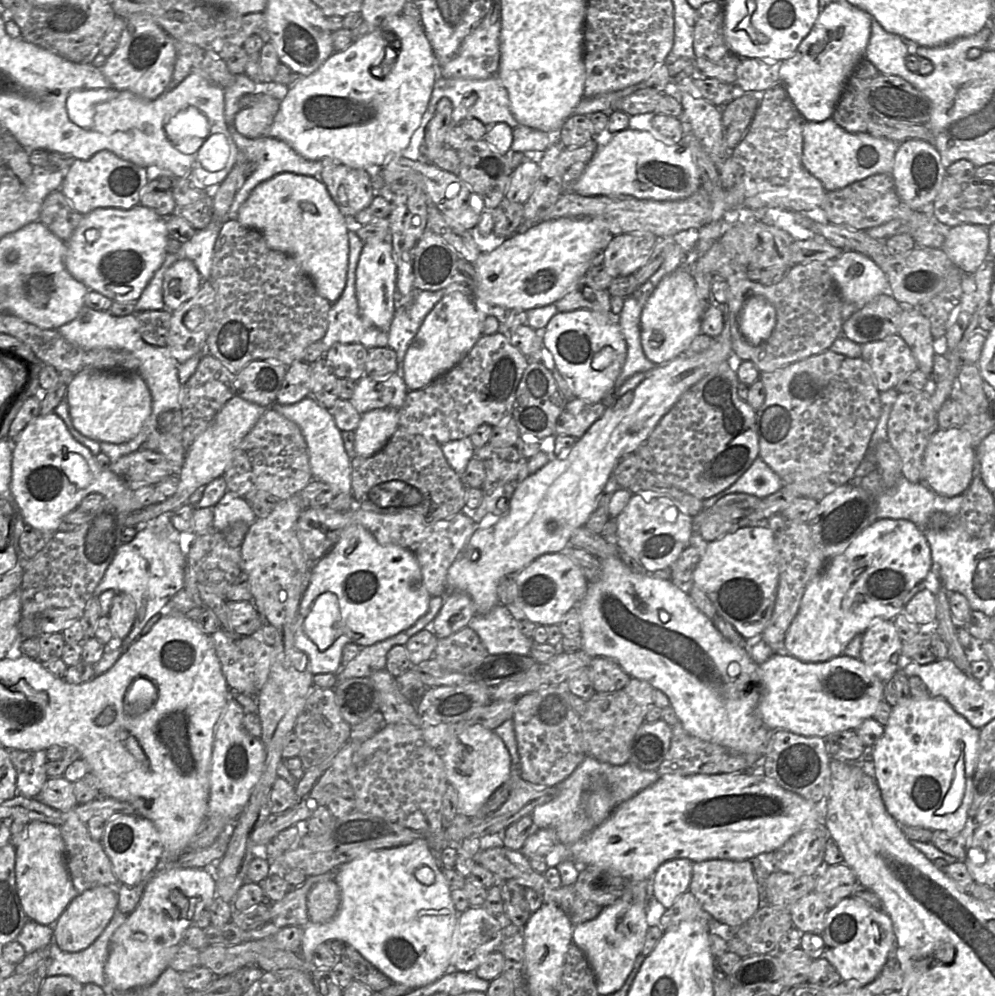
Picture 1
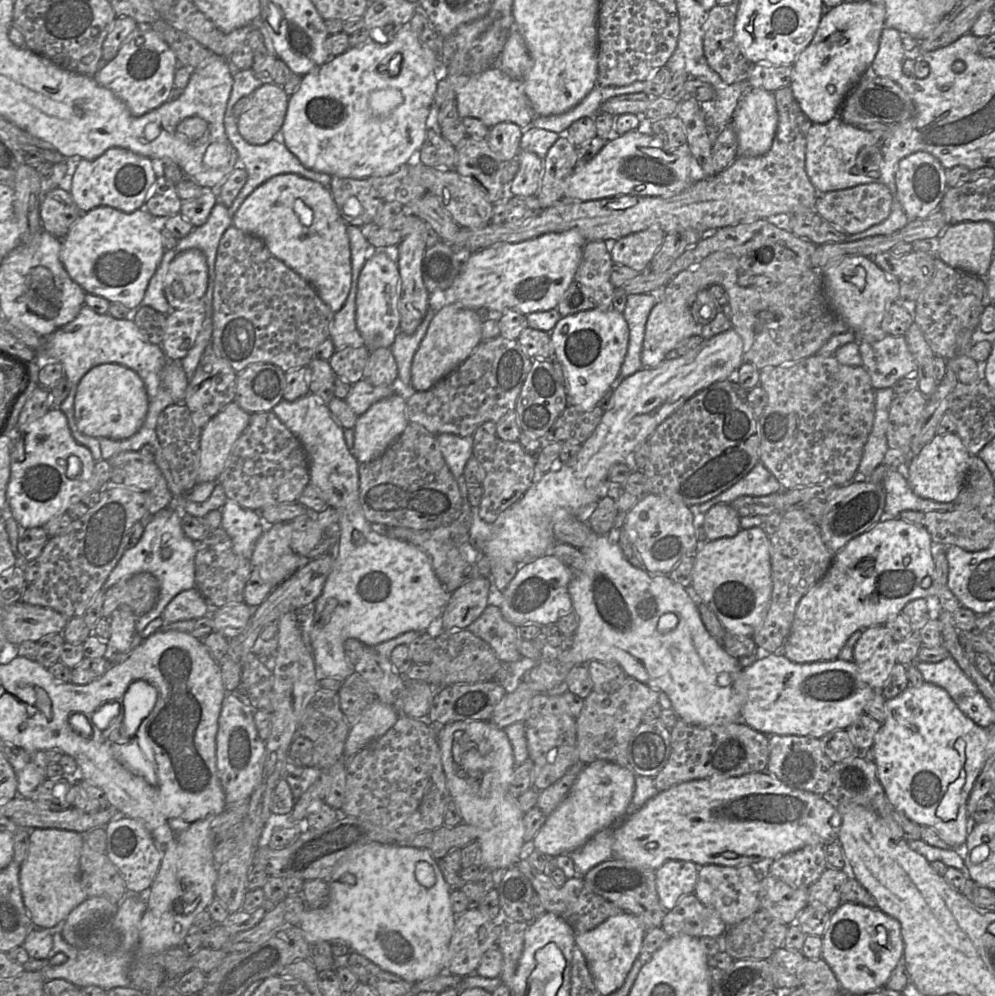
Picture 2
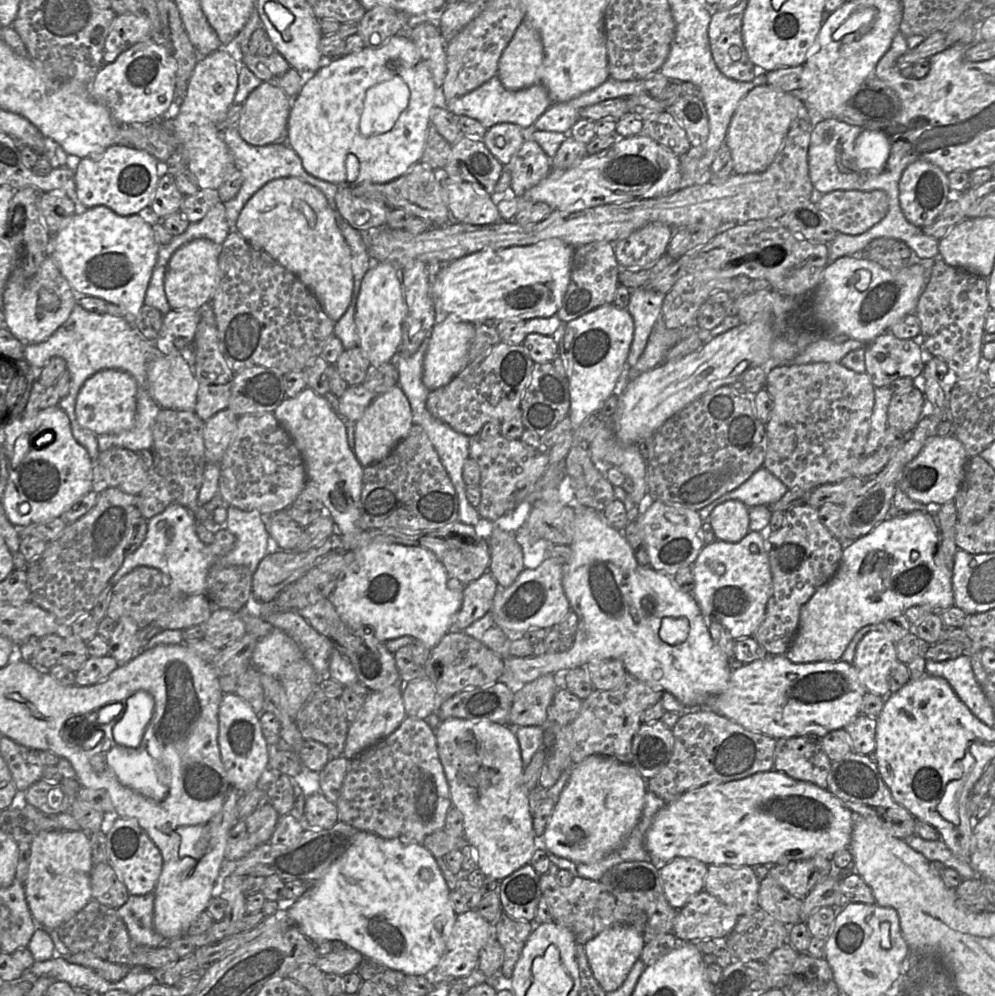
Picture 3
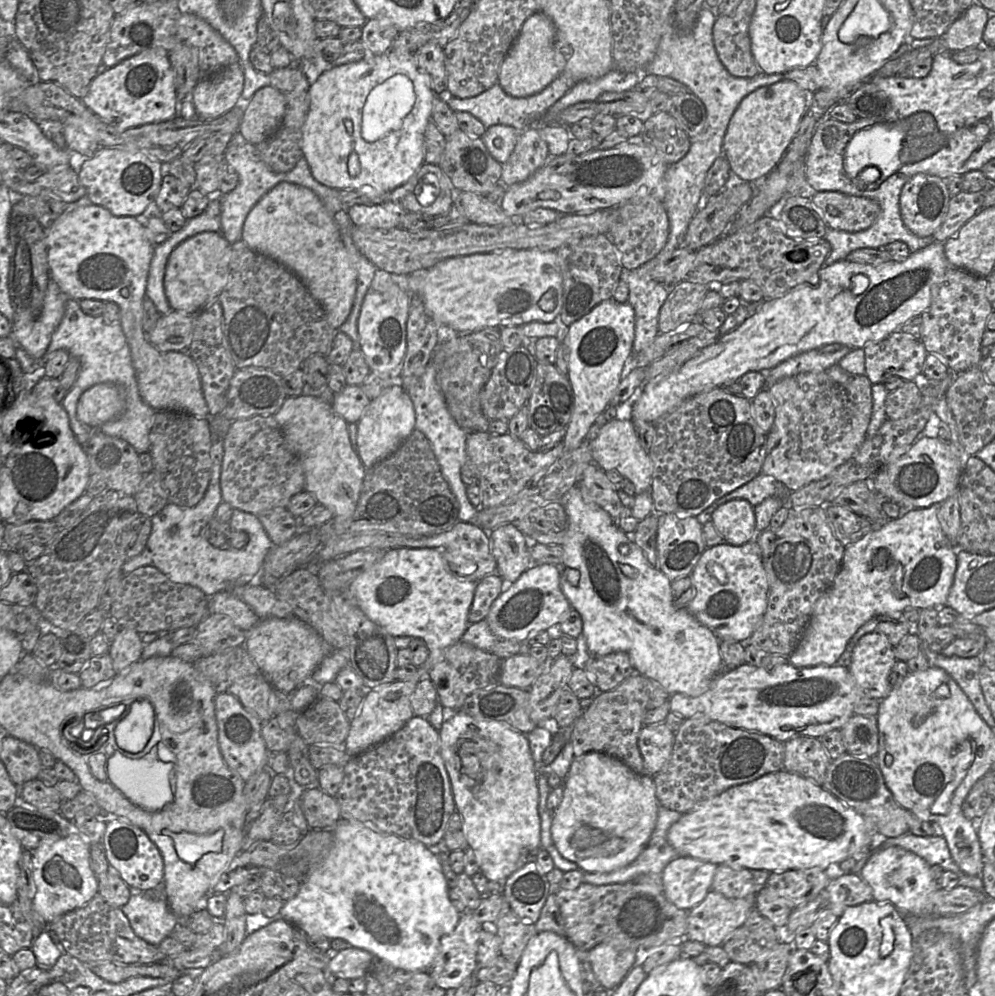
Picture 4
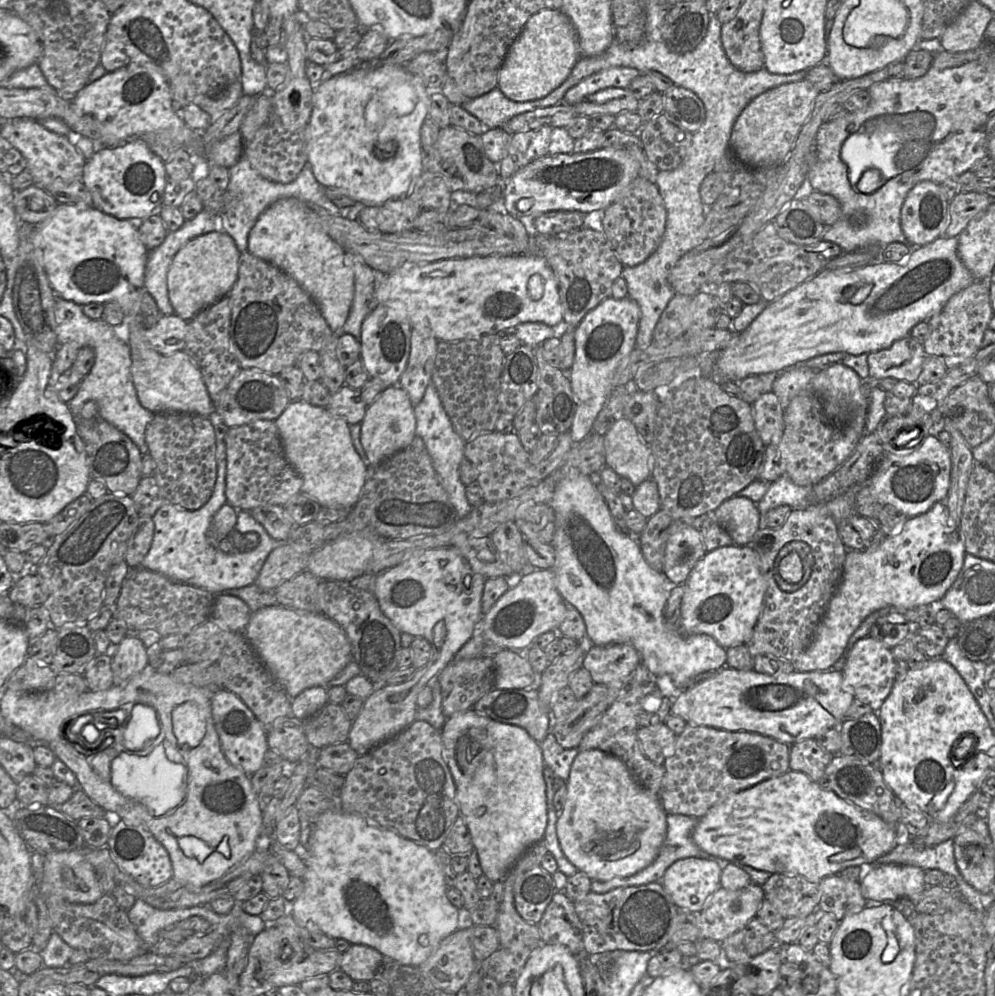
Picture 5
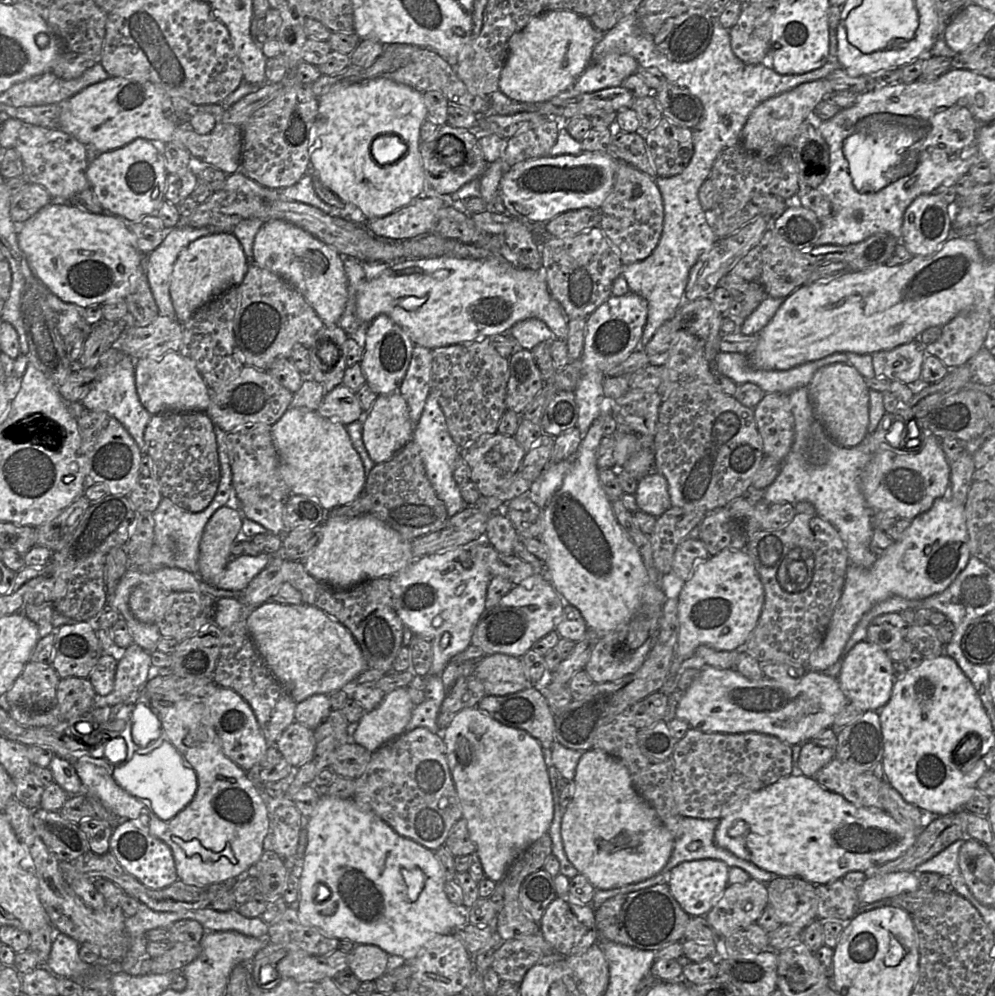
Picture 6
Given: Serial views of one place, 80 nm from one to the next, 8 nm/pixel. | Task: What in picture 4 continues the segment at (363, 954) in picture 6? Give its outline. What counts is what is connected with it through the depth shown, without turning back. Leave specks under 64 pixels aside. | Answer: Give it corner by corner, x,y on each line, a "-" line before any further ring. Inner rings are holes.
352,946
332,952
326,969
348,980
364,978
373,958
370,952

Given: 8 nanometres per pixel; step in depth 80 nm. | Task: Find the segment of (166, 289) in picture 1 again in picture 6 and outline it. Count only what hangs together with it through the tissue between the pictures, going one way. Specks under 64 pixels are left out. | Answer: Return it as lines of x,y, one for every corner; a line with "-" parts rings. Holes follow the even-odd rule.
212,233
191,242
178,255
170,279
170,296
176,320
187,322
199,308
238,286
247,268
248,261
241,244
232,233

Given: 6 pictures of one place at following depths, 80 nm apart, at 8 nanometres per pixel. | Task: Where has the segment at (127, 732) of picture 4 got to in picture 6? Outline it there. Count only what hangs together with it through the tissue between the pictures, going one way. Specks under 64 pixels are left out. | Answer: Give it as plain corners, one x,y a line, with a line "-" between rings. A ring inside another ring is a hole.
138,701
131,715
131,735
134,743
146,747
161,735
161,722
156,713
145,702

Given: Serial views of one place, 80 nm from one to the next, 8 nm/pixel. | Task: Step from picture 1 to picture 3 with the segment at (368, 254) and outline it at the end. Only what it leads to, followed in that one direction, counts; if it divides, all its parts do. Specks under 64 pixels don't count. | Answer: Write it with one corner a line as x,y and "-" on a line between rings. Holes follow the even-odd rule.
374,262
363,277
354,316
359,347
366,354
370,365
391,362
402,342
402,322
405,302
401,272
391,263

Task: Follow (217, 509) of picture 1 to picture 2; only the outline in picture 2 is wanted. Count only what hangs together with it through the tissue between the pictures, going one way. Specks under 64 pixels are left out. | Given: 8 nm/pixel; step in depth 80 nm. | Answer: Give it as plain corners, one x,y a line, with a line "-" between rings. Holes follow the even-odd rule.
227,499
221,512
221,527
229,535
234,553
250,561
256,542
264,532
259,511
242,507

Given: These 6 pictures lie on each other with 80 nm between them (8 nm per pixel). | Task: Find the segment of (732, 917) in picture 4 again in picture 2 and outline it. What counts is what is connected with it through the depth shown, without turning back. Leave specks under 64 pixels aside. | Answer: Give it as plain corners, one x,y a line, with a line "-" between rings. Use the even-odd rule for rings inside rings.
693,893
683,896
676,906
666,913
661,928
670,937
688,935
700,939
703,937
717,938
725,936
728,926
715,910
703,905

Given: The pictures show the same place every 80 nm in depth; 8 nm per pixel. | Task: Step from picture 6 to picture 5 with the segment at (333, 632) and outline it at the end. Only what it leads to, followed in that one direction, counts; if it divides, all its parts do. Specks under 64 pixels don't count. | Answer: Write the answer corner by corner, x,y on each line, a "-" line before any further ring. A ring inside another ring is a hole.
281,605
264,607
252,612
244,635
275,681
292,699
307,688
326,686
352,661
347,635
323,614

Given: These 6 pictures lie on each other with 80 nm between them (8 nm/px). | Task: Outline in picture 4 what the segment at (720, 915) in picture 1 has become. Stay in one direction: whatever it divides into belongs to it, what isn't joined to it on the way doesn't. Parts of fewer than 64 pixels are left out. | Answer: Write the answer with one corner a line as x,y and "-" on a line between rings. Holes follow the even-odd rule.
721,865
716,869
711,890
729,899
742,899
748,895
757,895
760,889
755,884
750,870
735,870

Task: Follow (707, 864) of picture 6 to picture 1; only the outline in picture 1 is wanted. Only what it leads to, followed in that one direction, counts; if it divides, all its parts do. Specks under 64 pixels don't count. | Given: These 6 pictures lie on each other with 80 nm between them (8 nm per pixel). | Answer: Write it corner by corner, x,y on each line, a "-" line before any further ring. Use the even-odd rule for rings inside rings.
679,858
661,864
652,876
652,894
666,909
676,899
689,891
693,864
689,859

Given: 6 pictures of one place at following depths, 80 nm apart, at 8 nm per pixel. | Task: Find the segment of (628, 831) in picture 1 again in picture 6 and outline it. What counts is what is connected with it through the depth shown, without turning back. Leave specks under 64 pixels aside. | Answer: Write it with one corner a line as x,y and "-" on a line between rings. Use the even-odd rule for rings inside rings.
794,772
752,793
736,811
722,817
714,840
719,847
774,875
821,885
841,880
849,872
866,872
894,861
913,846
920,831
902,826
884,810
855,806
842,795
821,787
814,777

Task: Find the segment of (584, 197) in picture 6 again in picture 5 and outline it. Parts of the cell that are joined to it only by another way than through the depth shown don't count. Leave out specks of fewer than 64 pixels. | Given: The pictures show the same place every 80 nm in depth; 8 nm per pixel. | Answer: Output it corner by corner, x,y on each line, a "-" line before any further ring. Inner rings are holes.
601,148
586,153
546,155
515,172
505,183
504,209
516,218
533,218
549,211
603,212
640,175
638,161
624,150

